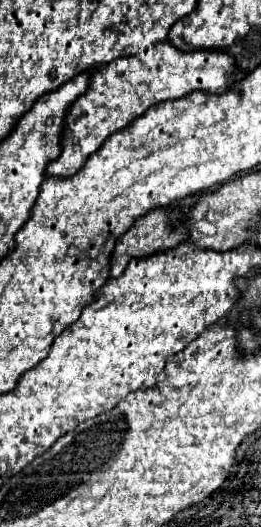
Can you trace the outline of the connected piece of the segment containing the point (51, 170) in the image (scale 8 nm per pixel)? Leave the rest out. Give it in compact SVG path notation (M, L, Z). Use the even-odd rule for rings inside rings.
M169 41L155 45L151 49L151 53L143 53L141 57L135 57L135 55L123 57L123 59L115 59L115 61L103 65L103 67L97 67L91 73L91 81L89 81L87 91L69 107L69 111L65 115L65 125L63 125L63 131L61 131L61 155L53 163L47 165L45 175L47 177L71 177L71 175L75 175L83 167L87 157L93 151L97 151L109 135L113 135L115 131L121 131L133 119L141 117L149 107L153 107L161 101L181 99L181 97L189 95L191 91L223 93L227 87L231 87L239 79L243 79L243 75L237 71L237 67L233 65L233 59L227 53L221 53L221 51L183 53L183 51L175 49Z

